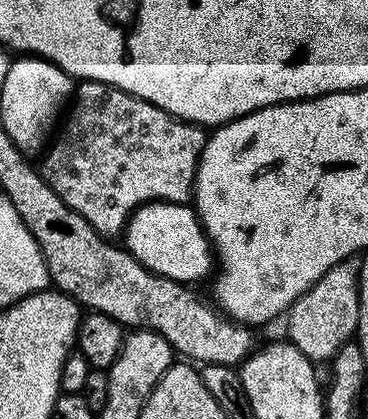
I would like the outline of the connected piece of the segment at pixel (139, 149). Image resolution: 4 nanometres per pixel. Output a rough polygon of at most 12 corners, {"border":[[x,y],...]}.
{"border":[[75,84],[42,174],[101,237],[184,203],[205,128]]}

